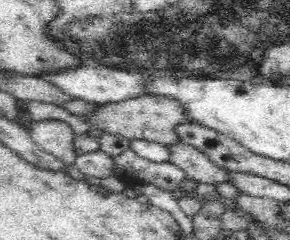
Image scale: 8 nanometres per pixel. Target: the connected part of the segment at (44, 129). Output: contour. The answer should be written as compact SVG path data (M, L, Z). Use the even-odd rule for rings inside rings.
M44 119L32 122L27 131L31 140L41 150L56 156L66 164L74 164L78 157L73 151L75 134L67 123L58 119Z

